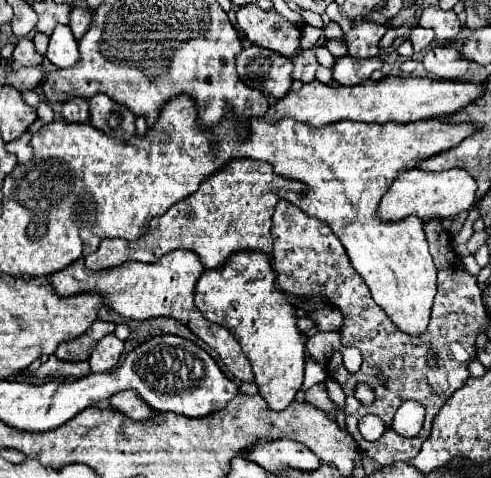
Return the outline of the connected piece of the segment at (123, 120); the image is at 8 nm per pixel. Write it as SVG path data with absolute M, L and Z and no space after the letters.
M97 94L89 100L89 112L91 112L91 124L105 132L111 138L129 140L135 136L135 114L111 100L107 94Z

